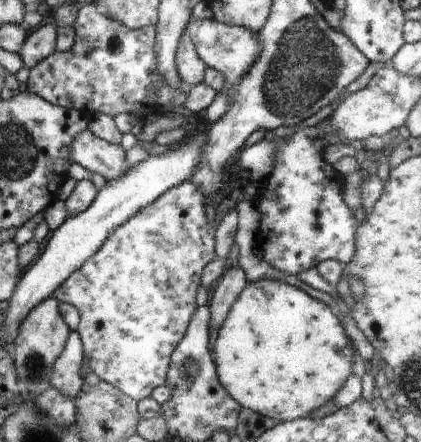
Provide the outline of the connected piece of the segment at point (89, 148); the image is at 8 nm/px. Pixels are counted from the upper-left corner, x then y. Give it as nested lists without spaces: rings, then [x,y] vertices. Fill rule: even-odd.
[[[90,130],[81,132],[74,139],[71,158],[82,168],[100,174],[107,183],[119,179],[130,170],[122,145],[108,143],[106,139],[98,138]]]

